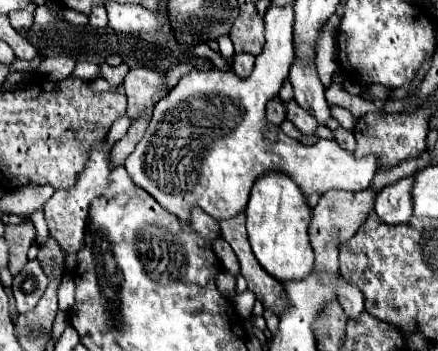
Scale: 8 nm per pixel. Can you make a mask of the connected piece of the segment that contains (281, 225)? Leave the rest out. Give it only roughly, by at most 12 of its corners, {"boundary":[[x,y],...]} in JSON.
{"boundary":[[283,173],[253,185],[245,213],[261,267],[281,283],[313,269],[311,209]]}

